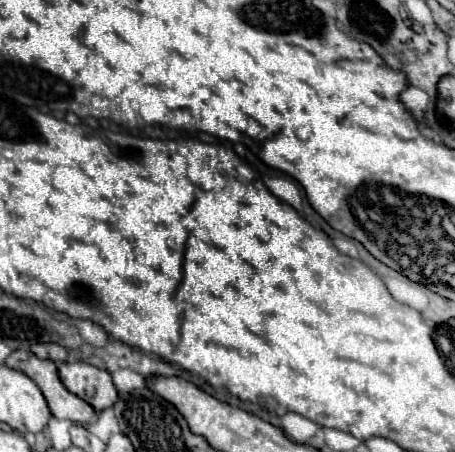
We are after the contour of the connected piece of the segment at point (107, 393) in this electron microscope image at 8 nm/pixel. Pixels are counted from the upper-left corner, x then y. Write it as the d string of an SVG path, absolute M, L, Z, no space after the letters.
M61 362L59 376L69 392L81 396L97 412L111 408L117 400L117 390L107 370L95 368L87 362Z

